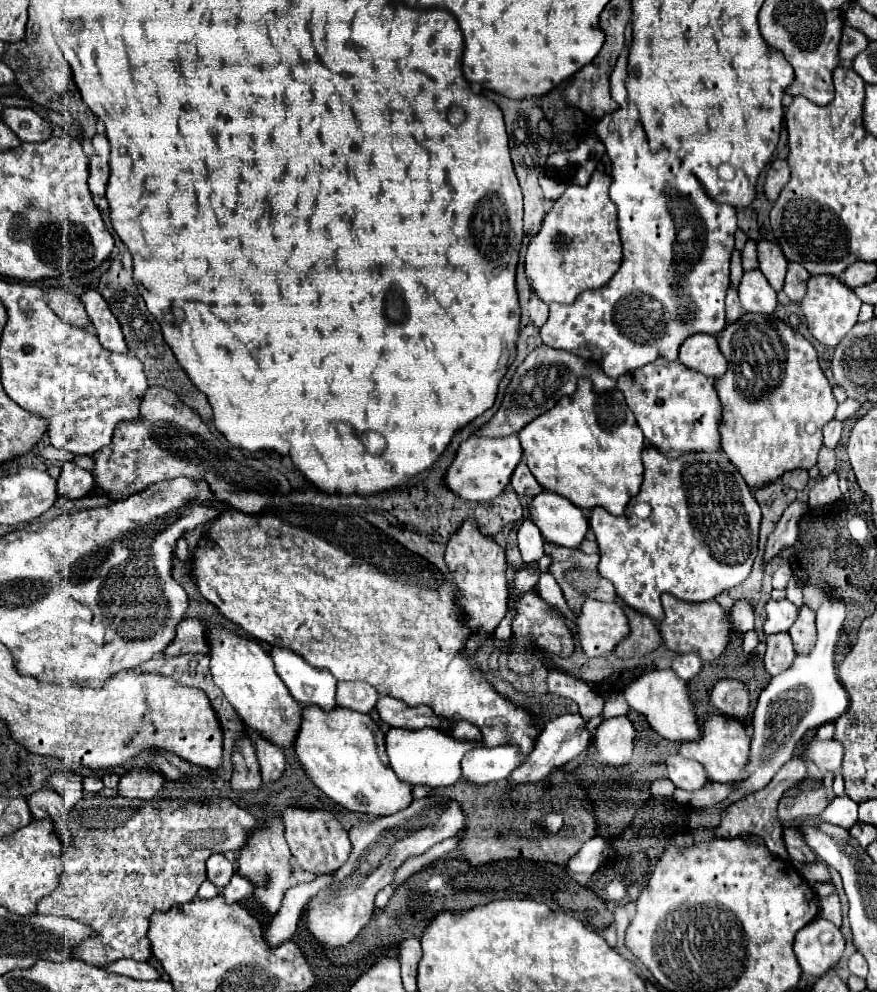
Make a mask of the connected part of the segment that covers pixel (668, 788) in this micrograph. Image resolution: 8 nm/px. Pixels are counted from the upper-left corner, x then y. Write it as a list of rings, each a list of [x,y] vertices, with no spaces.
[[[662,778],[652,782],[649,789],[654,796],[671,797],[675,786],[668,778]]]

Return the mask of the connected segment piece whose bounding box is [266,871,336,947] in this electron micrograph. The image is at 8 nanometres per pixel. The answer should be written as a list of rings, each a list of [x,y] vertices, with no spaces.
[[[336,871],[332,875],[318,875],[314,881],[310,883],[298,883],[294,887],[290,887],[282,899],[282,907],[278,911],[278,915],[274,915],[268,931],[266,931],[266,941],[274,947],[280,945],[284,941],[288,941],[296,927],[298,927],[298,919],[302,915],[302,907],[310,901],[310,897],[314,897],[318,891],[322,891],[324,887],[332,885],[336,877]]]

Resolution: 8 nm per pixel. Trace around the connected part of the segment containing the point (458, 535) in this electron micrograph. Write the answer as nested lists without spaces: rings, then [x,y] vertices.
[[[466,519],[462,527],[450,537],[446,555],[444,555],[448,567],[454,573],[456,585],[462,589],[460,605],[472,617],[468,623],[472,629],[476,629],[474,639],[466,645],[466,651],[478,651],[478,647],[484,645],[484,639],[488,633],[496,629],[500,619],[504,617],[508,609],[508,583],[506,583],[506,571],[508,571],[508,559],[506,559],[506,549],[498,545],[494,539],[486,539],[478,527],[474,527],[472,519]]]

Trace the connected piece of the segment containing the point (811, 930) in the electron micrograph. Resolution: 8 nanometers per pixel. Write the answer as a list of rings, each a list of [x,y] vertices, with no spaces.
[[[816,917],[798,931],[794,953],[804,975],[824,975],[842,959],[844,937],[832,921]]]

